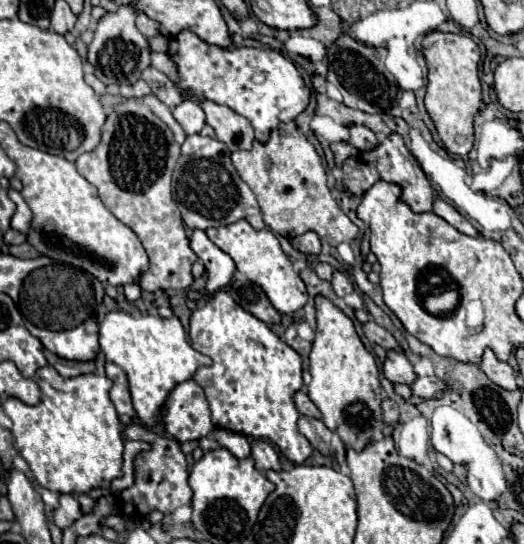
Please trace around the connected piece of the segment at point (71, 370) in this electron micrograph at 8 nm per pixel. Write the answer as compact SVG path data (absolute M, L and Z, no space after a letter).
M44 351L44 355L48 359L48 365L54 367L62 377L76 377L76 375L84 375L84 373L94 373L94 369L96 369L94 361L88 361L88 363L66 361L66 359L60 359L58 355L50 353L50 351Z

